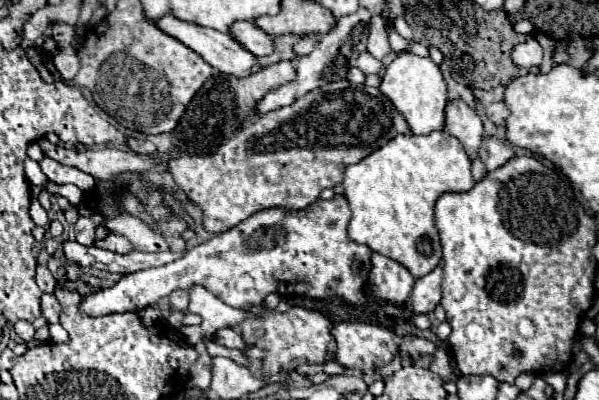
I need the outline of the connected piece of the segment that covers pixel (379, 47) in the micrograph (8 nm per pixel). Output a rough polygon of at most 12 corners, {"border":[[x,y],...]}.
{"border":[[371,18],[367,52],[381,60],[391,52],[385,20]]}

